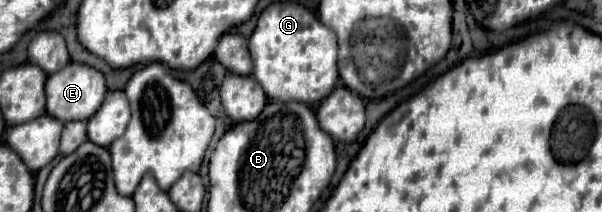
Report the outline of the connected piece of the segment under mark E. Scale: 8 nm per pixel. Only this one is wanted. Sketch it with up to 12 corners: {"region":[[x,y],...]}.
{"region":[[70,63],[46,81],[46,113],[62,123],[100,109],[100,71]]}

